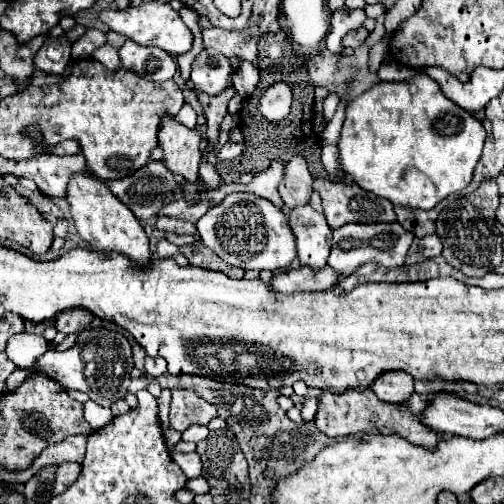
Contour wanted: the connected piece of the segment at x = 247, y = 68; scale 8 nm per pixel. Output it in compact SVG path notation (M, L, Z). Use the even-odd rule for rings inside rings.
M243 61L241 63L238 68L238 72L236 72L236 74L234 74L234 78L232 78L234 88L236 88L236 94L238 94L238 96L242 96L242 98L250 96L250 94L256 90L259 80L259 68L247 61Z

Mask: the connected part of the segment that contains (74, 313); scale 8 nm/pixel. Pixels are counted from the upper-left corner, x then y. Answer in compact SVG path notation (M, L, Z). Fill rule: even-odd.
M66 310L64 314L56 316L56 330L62 334L78 334L80 330L84 330L86 326L90 326L90 322L94 320L94 316L86 310Z

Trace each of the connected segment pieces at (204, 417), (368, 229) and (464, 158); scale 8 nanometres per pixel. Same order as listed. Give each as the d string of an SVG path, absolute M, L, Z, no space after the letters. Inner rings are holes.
M172 388L172 404L170 404L170 426L178 432L194 424L208 424L216 418L216 406L202 400L192 390Z
M398 222L390 224L344 224L342 228L334 230L332 238L332 252L328 258L328 264L338 270L344 276L350 276L358 266L376 260L384 264L386 268L396 268L404 264L404 258L408 254L408 248L414 240L414 232L402 228Z
M416 74L402 82L380 80L362 96L350 100L336 146L342 170L362 190L386 198L394 206L430 210L448 194L464 190L470 184L474 166L482 154L484 138L486 130L472 114L456 106L452 100L448 100L430 76Z

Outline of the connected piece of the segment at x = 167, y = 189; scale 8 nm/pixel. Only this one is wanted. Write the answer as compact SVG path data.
M160 160L146 164L132 176L106 184L134 212L138 220L148 220L172 200L172 188L176 182L172 172Z

